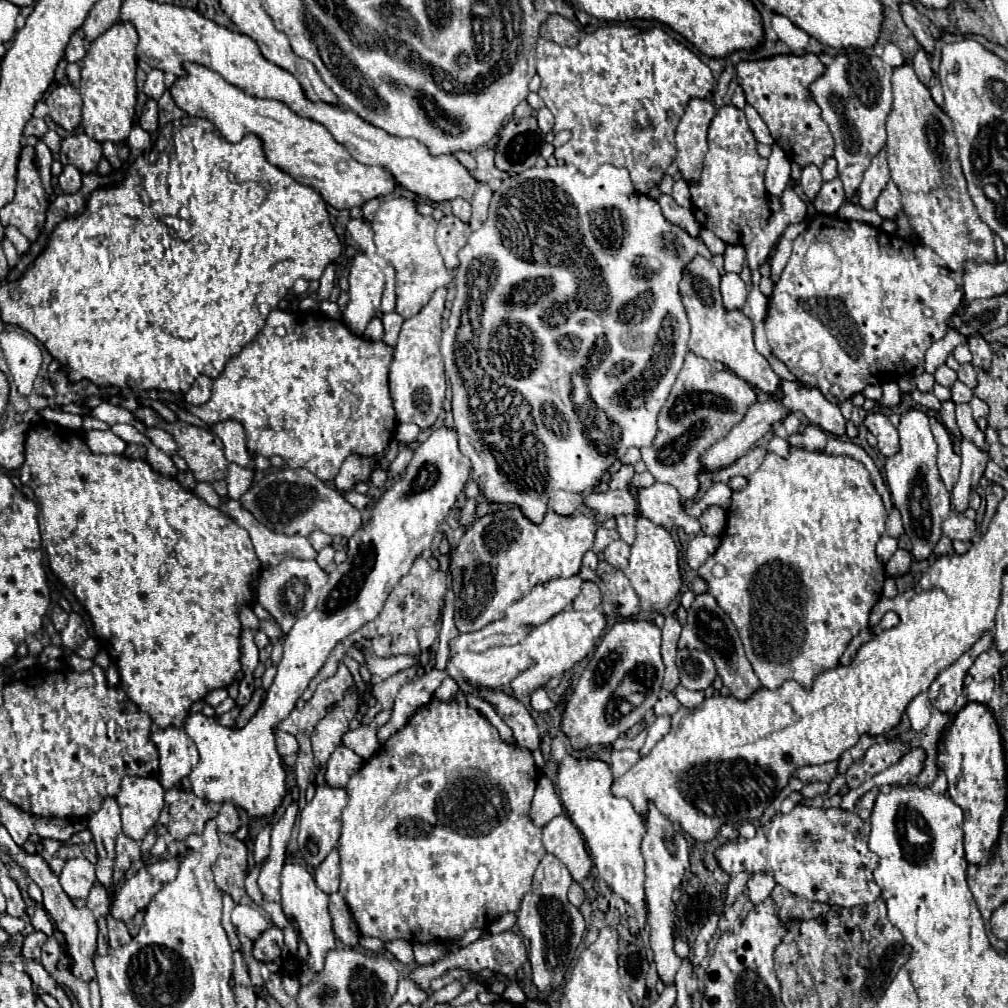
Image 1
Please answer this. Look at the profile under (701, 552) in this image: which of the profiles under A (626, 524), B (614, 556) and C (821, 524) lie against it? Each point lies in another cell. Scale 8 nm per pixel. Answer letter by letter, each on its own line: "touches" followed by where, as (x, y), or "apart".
A: apart
B: apart
C: touches (710, 555)

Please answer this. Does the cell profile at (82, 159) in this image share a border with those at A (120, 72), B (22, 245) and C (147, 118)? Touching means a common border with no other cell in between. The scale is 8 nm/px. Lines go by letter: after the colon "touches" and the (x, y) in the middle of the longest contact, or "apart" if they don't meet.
A: touches (91, 137)
B: apart
C: apart

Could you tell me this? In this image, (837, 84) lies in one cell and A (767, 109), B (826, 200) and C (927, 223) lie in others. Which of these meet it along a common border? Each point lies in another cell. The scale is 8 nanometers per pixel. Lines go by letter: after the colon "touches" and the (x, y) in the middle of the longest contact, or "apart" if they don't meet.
A: touches (820, 110)
B: touches (842, 187)
C: touches (890, 108)

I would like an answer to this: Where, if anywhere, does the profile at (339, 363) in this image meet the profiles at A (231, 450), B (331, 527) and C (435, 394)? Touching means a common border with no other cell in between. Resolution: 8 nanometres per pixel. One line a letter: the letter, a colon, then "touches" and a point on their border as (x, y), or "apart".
A: touches (242, 429)
B: touches (308, 471)
C: touches (389, 388)

